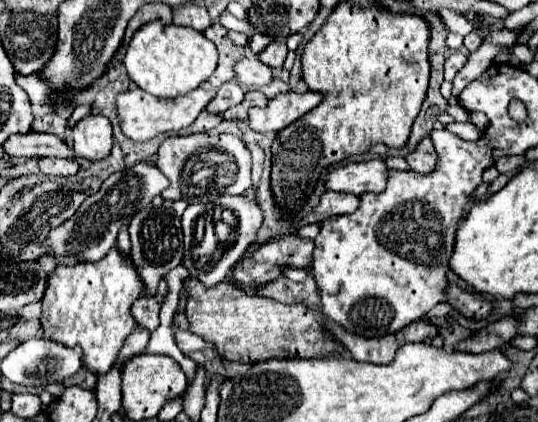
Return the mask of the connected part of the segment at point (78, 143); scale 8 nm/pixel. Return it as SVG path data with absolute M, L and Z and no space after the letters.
M87 115L73 127L73 149L79 159L99 161L111 153L113 129L103 115Z

